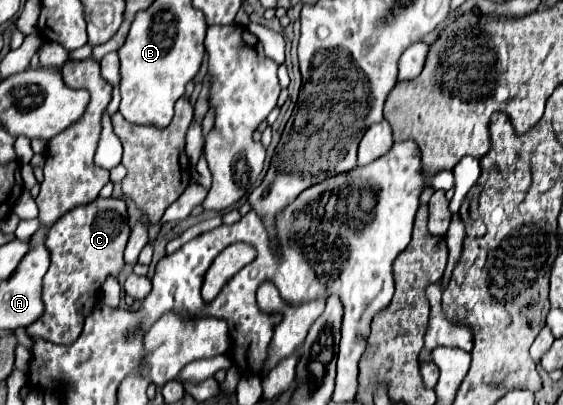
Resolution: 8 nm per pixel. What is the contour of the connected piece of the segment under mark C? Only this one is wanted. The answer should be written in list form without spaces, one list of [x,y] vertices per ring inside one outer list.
[[[96,198],[96,202],[90,202],[88,206],[76,206],[52,226],[48,232],[48,250],[52,262],[42,282],[42,300],[46,310],[34,324],[26,328],[30,338],[46,338],[50,342],[64,344],[74,342],[80,336],[84,318],[96,304],[104,278],[108,274],[116,276],[124,266],[122,254],[128,236],[130,228],[126,204],[120,198]]]

